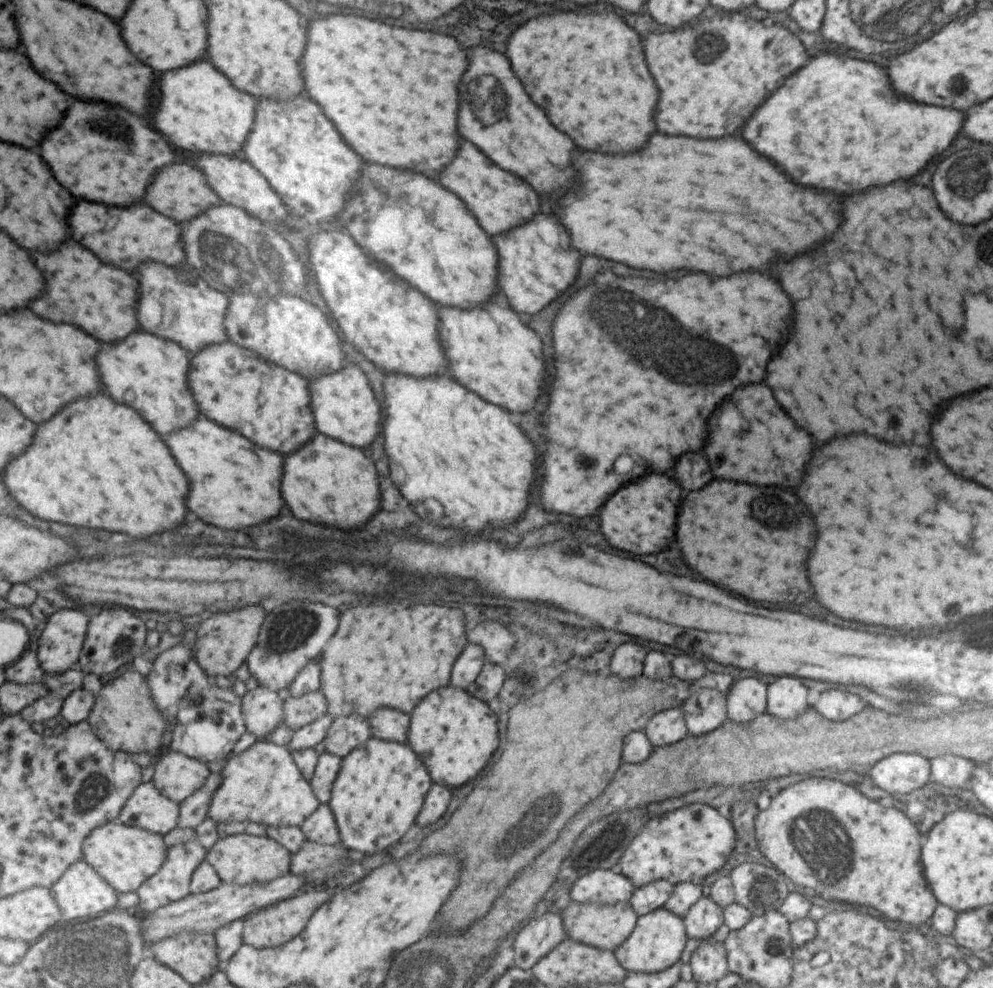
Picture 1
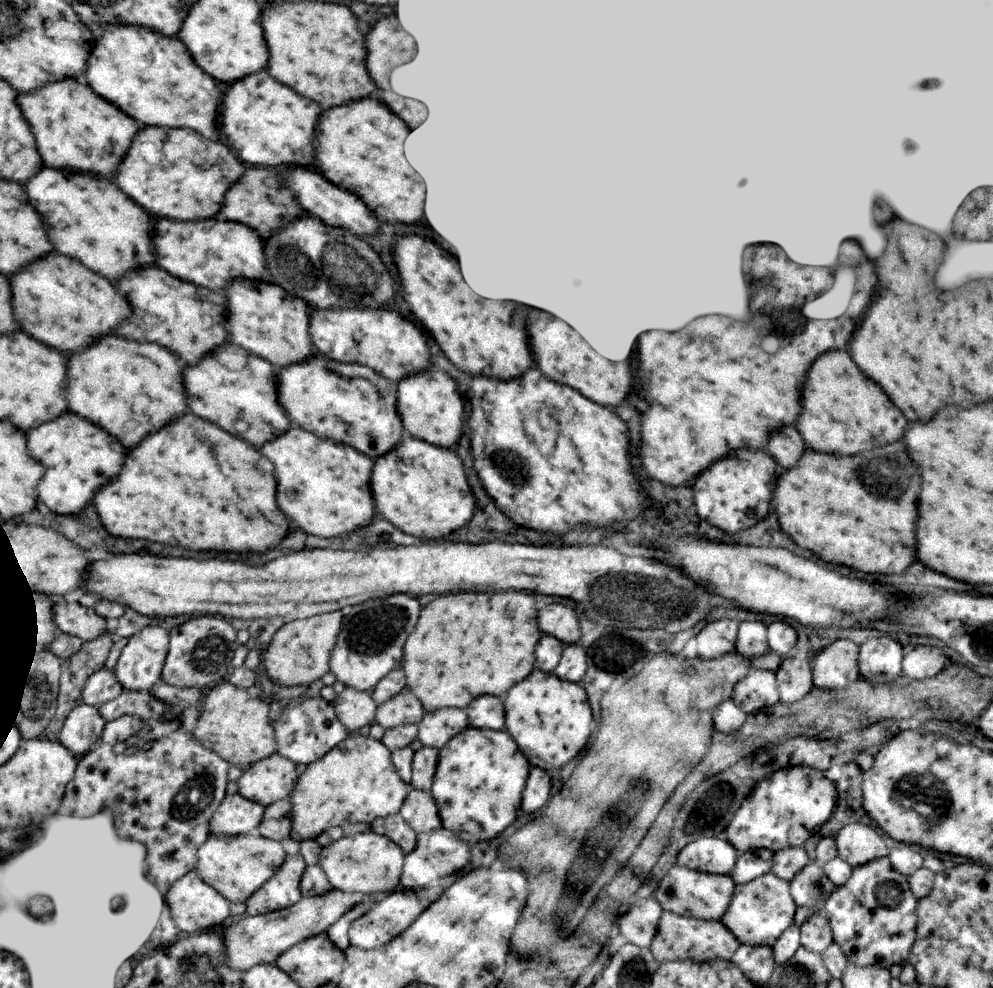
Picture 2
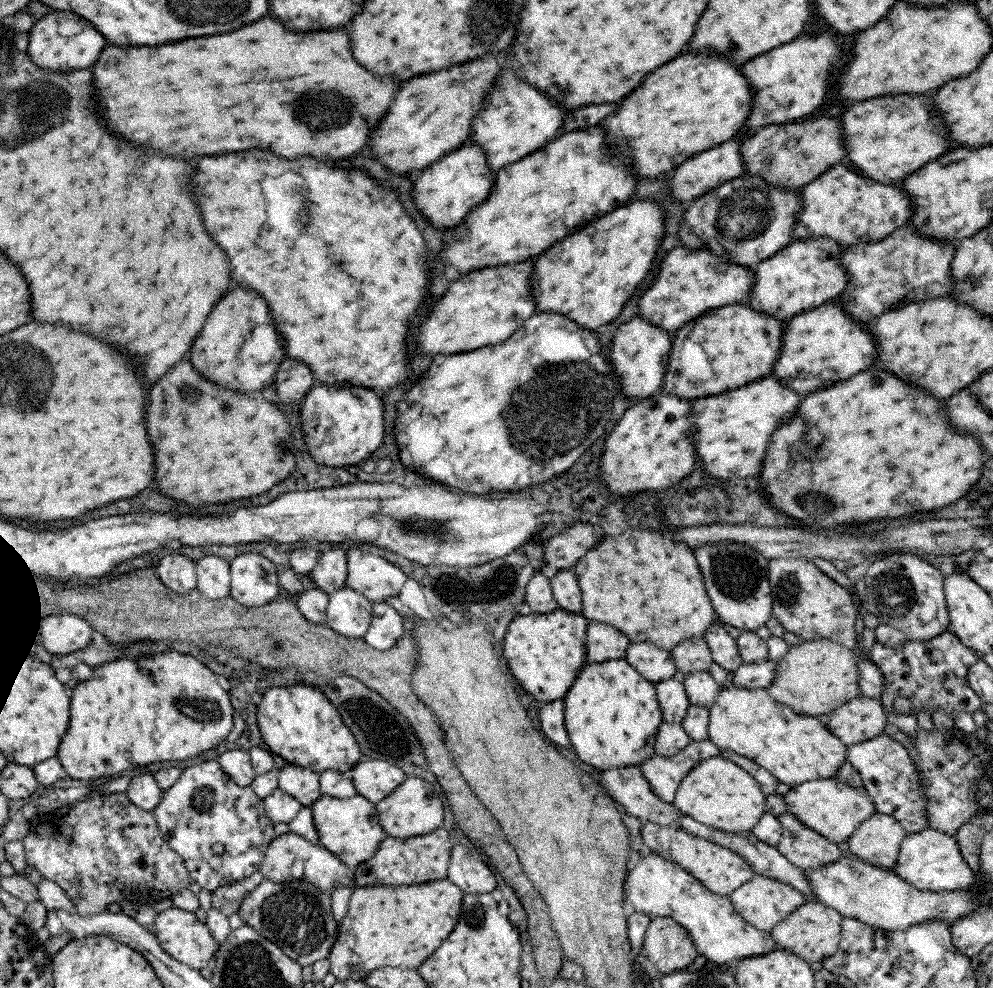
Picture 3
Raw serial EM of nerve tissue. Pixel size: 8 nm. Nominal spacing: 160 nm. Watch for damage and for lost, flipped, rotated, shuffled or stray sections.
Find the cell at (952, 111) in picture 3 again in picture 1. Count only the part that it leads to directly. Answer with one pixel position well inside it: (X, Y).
(8, 100)

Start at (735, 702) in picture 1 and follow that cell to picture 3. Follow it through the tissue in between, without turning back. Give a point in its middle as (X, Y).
(254, 580)

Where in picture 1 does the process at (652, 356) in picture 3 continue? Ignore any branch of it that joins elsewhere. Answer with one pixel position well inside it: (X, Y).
(343, 408)

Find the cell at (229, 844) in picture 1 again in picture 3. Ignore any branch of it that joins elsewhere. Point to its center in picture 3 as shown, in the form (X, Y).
(719, 794)

